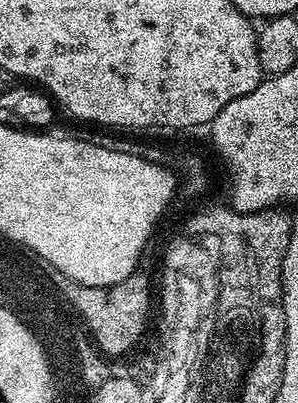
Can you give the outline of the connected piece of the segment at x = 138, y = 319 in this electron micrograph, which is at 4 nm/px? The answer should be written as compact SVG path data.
M144 269L135 270L120 283L108 288L84 287L65 276L60 289L64 291L62 299L84 319L89 334L107 356L122 355L132 350L143 337L152 305L152 287Z

